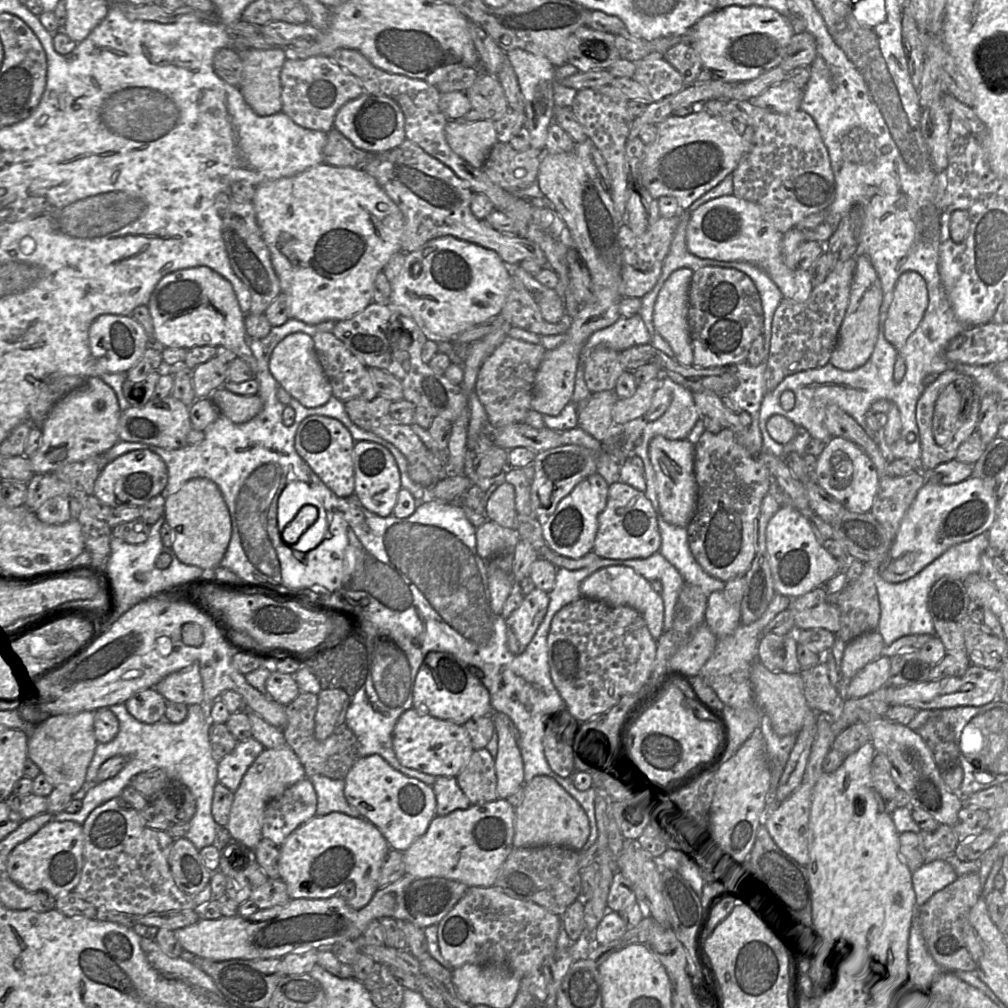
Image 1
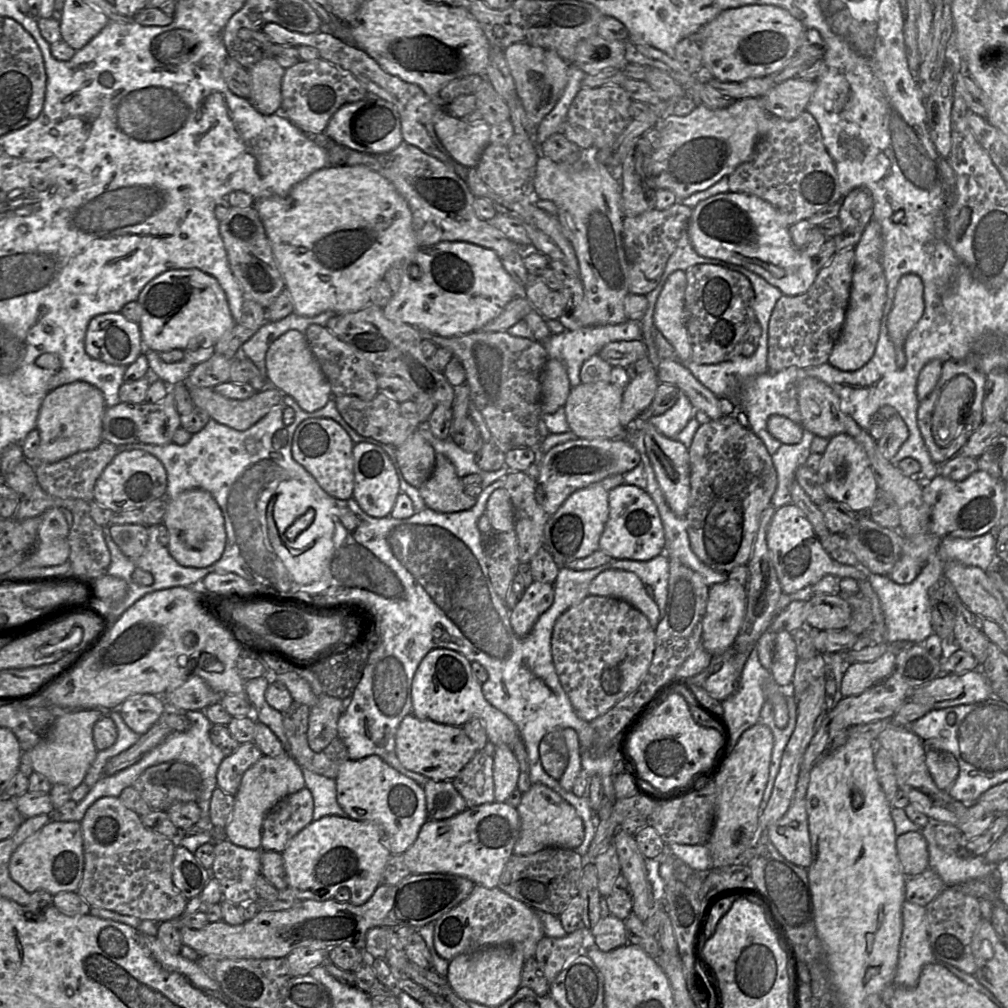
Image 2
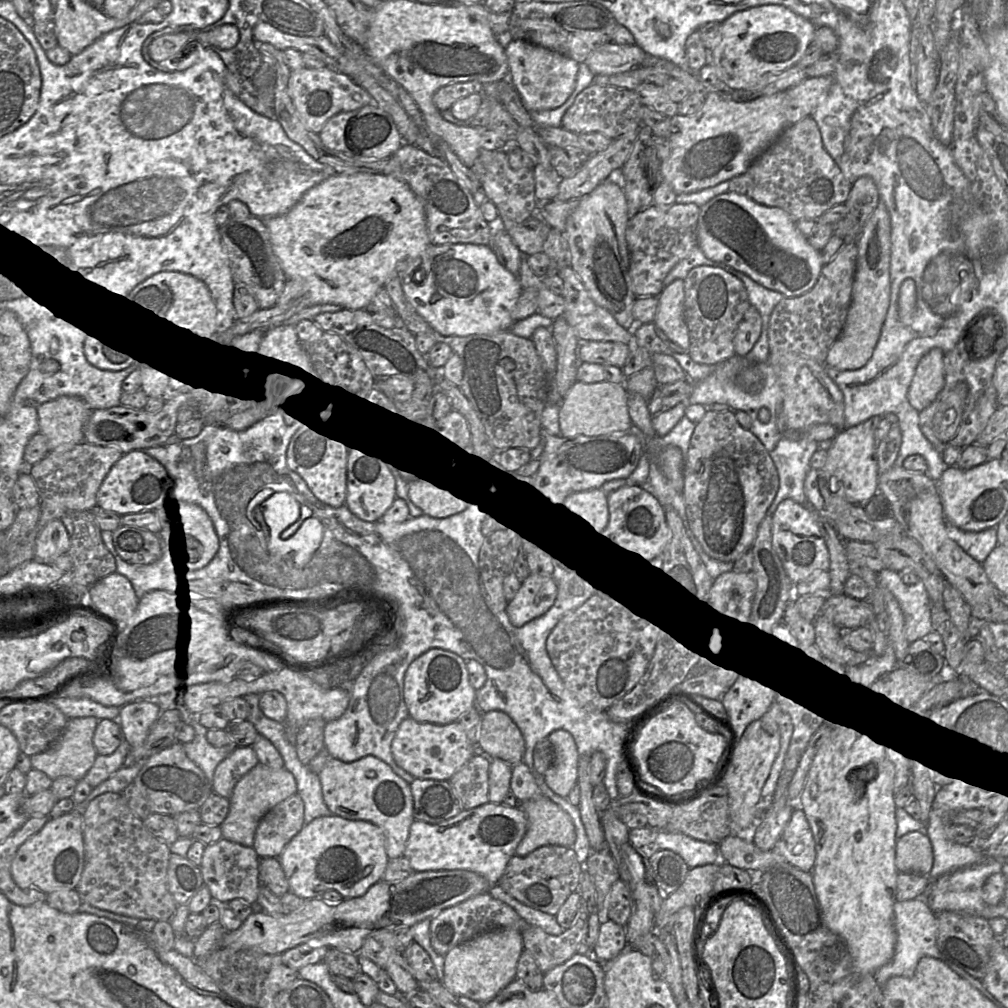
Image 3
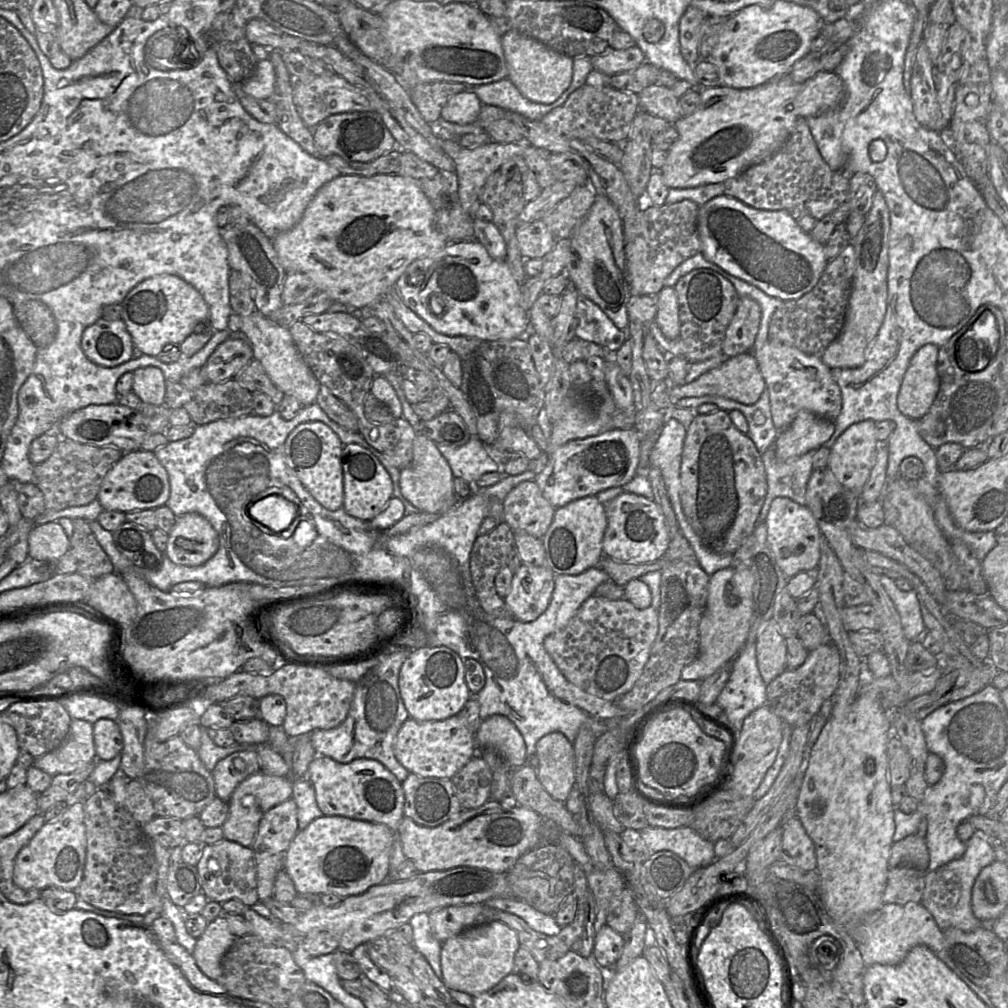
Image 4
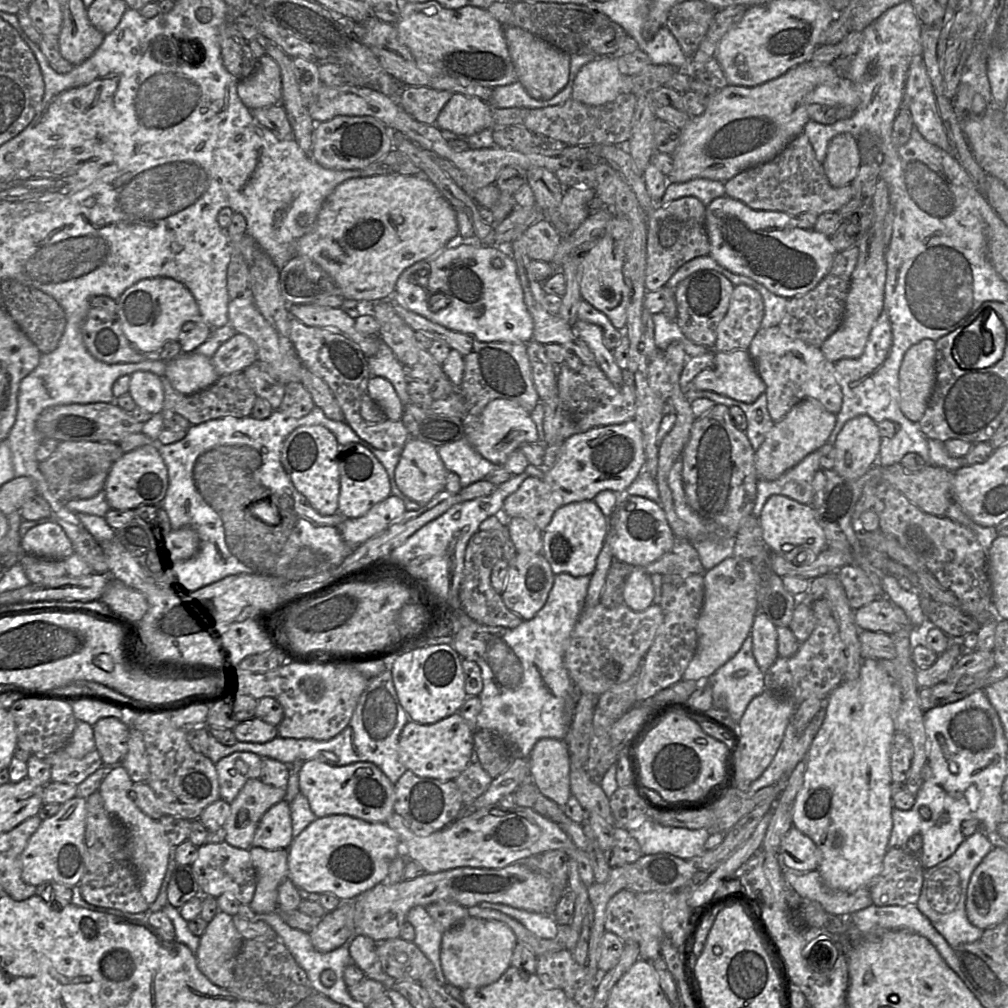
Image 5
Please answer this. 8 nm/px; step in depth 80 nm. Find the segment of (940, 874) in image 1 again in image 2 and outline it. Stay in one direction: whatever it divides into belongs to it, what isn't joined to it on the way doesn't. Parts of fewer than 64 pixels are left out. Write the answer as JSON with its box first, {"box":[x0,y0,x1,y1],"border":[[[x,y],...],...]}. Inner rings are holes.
{"box":[905,868,946,907],"border":[[[928,868],[917,876],[907,877],[905,890],[906,900],[925,907],[945,887],[946,884],[941,877],[931,868]]]}

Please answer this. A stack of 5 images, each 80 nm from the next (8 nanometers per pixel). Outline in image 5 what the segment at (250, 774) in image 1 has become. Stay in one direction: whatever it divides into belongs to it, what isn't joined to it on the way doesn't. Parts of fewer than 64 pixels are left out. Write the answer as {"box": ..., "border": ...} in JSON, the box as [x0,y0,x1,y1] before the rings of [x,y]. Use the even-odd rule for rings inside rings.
{"box":[223,779,286,849],"border":[[[260,779],[248,780],[230,804],[230,814],[223,825],[225,842],[250,849],[260,819],[274,804],[283,801],[285,795],[286,789],[264,784]]]}

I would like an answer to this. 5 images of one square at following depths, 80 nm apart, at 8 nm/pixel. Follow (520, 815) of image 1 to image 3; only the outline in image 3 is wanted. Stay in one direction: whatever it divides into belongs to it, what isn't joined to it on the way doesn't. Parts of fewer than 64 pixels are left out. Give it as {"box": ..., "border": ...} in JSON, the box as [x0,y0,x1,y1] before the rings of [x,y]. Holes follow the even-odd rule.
{"box":[515,796,576,856],"border":[[[535,796],[517,807],[527,816],[527,830],[515,850],[516,856],[526,856],[546,845],[574,845],[576,834],[571,817],[548,797]]]}

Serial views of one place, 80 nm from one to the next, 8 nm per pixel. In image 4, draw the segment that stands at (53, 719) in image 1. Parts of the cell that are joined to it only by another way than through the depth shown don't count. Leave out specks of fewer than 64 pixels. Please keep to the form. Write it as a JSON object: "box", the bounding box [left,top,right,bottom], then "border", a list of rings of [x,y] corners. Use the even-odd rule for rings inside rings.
{"box":[33,719,96,776],"border":[[[72,719],[69,733],[63,743],[56,749],[36,757],[33,765],[55,776],[83,769],[96,759],[93,724]]]}

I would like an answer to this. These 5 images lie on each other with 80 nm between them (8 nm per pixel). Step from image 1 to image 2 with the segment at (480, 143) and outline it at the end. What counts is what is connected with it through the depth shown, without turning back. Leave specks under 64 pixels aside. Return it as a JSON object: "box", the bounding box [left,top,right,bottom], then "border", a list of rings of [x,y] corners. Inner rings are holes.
{"box":[434,107,491,168],"border":[[[444,107],[437,110],[434,117],[435,133],[447,152],[461,165],[476,168],[485,148],[490,144],[491,126],[485,122],[471,124],[443,112]]]}

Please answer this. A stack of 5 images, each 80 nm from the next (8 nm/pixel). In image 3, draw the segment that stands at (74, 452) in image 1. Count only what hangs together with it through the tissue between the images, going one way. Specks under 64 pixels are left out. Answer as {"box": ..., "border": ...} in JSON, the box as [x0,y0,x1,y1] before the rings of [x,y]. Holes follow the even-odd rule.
{"box":[38,396,92,451],"border":[[[60,396],[38,407],[41,434],[44,434],[51,451],[65,451],[84,442],[83,428],[92,412],[84,400]]]}

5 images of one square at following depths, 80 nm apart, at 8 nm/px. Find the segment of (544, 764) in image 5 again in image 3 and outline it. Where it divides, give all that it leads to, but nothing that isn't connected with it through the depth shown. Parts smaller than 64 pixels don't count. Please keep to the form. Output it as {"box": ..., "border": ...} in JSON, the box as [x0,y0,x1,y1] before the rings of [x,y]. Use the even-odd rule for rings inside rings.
{"box":[543,730,577,798],"border":[[[555,730],[547,739],[552,745],[554,758],[543,774],[544,781],[555,794],[566,798],[577,784],[577,746],[573,736],[565,730]]]}

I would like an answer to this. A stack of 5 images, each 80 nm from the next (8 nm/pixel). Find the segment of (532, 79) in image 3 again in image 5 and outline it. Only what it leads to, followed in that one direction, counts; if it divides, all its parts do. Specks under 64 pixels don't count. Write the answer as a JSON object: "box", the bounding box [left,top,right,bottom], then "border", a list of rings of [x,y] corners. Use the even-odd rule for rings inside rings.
{"box":[505,26,570,100],"border":[[[505,26],[505,38],[518,81],[532,98],[549,100],[566,86],[570,75],[569,53],[517,26]]]}

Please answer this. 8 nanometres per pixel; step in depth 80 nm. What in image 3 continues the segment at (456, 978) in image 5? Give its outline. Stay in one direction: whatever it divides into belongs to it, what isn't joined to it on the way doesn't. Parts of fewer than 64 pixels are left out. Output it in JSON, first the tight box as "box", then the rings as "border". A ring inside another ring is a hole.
{"box":[443,928,523,1003],"border":[[[499,928],[479,934],[445,955],[443,984],[456,996],[486,1003],[517,978],[517,963],[523,950],[522,937],[516,929]]]}

